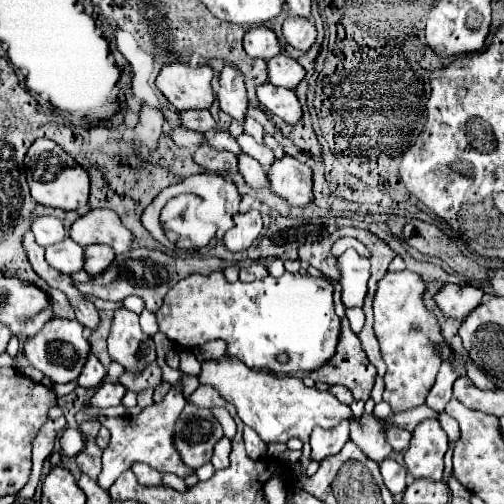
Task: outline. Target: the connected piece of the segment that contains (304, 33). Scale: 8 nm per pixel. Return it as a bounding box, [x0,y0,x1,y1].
[283,15,317,51]

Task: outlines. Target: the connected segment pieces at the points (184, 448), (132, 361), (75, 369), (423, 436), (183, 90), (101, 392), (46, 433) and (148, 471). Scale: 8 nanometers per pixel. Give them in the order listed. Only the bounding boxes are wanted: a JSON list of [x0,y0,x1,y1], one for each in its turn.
[[173,403,223,469],[109,307,155,371],[23,317,89,383],[405,419,447,481],[157,63,215,111],[91,381,125,409],[19,417,65,499],[131,463,161,485]]

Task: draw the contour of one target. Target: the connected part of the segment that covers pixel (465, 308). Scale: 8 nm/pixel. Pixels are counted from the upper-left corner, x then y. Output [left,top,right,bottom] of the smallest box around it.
[435,285,483,321]

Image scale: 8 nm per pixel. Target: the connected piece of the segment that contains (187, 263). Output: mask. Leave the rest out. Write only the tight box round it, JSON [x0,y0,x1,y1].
[73,249,225,313]

